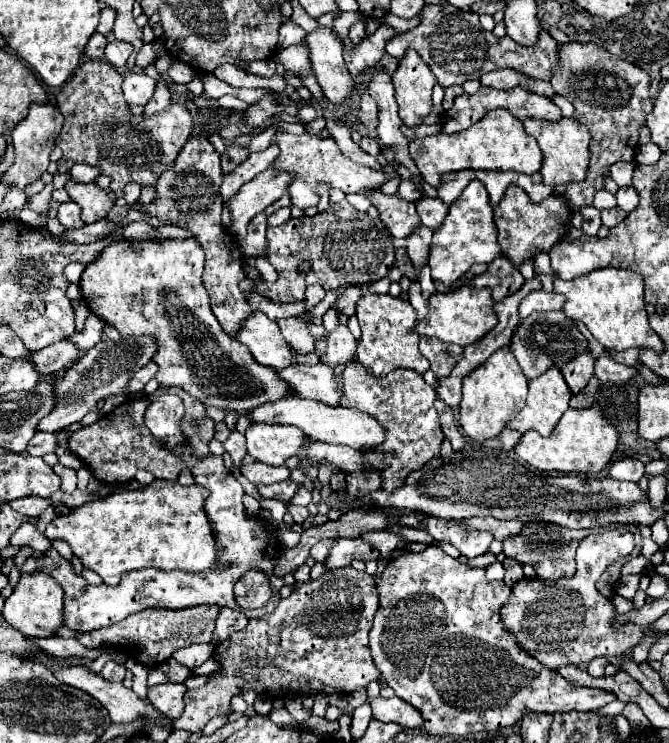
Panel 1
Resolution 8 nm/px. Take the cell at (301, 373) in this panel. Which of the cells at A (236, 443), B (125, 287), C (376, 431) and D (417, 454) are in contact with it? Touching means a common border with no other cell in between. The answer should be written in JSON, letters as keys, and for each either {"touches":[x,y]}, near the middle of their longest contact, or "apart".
{"A":"apart","B":{"touches":[284,382]},"C":{"touches":[314,399]},"D":{"touches":[341,391]}}

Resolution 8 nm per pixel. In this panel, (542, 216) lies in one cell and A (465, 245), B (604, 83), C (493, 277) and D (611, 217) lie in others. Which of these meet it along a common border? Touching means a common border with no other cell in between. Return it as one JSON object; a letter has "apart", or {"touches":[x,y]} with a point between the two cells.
{"A":{"touches":[497,232]},"B":{"touches":[567,203]},"C":{"touches":[510,262]},"D":"apart"}

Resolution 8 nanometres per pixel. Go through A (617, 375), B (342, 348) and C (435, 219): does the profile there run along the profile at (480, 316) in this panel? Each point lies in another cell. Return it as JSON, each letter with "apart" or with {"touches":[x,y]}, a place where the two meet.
{"A":"apart","B":"apart","C":"apart"}

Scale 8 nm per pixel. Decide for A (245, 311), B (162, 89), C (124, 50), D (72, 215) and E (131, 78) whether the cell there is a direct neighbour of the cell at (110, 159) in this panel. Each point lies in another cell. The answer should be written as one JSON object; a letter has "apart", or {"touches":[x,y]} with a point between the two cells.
{"A":{"touches":[175,160]},"B":{"touches":[157,112]},"C":{"touches":[112,64]},"D":"apart","E":{"touches":[121,90]}}

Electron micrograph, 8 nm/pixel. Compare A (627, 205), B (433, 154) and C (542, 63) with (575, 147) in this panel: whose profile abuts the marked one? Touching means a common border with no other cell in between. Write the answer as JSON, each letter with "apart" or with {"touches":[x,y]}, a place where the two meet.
{"A":"apart","B":{"touches":[536,142]},"C":"apart"}

